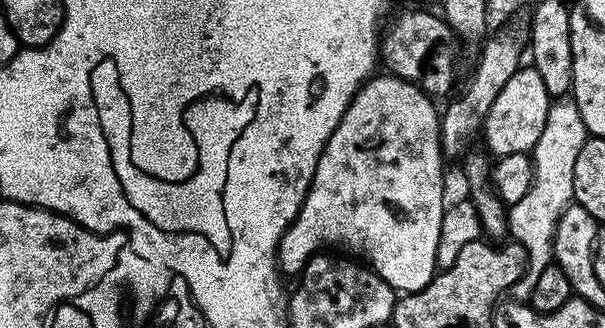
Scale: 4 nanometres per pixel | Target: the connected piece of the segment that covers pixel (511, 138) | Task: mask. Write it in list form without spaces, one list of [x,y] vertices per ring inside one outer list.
[[[522,66],[513,78],[506,82],[484,119],[482,138],[486,140],[489,148],[487,151],[495,157],[531,153],[545,129],[551,103],[552,97],[543,85],[541,75],[531,66]]]

